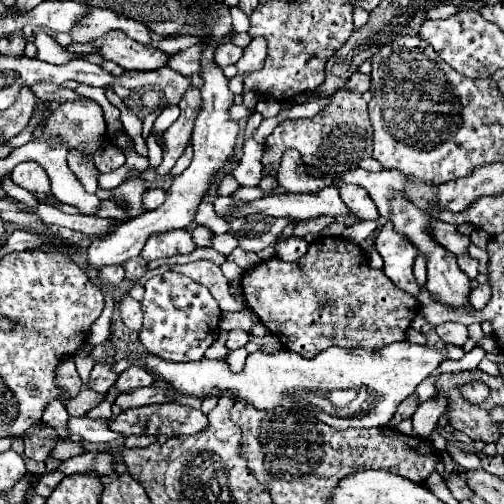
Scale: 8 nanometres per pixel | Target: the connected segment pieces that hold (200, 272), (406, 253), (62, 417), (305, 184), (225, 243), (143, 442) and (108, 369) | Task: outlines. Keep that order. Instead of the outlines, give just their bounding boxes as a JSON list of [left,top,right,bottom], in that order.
[[172,260,248,312],[376,222,422,296],[42,402,70,440],[278,150,328,194],[212,232,240,254],[124,436,156,448],[90,362,118,394]]

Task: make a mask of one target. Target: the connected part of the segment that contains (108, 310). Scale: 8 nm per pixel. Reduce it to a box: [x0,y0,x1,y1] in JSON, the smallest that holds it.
[88,292,116,346]

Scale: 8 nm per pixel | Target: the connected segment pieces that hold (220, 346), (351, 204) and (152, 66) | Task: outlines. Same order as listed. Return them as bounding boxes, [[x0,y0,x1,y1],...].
[[204,330,228,360],[340,184,378,220],[96,32,170,70]]

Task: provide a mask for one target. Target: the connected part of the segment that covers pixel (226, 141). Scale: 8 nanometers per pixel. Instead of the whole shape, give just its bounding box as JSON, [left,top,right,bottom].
[86,2,238,268]

